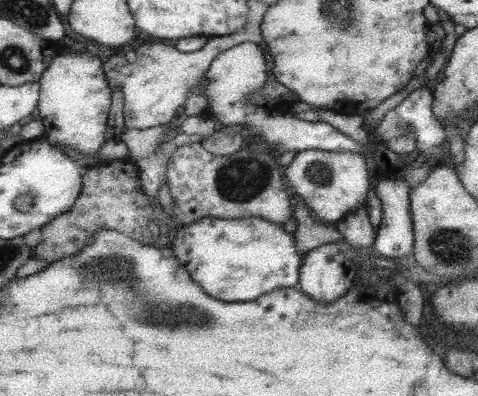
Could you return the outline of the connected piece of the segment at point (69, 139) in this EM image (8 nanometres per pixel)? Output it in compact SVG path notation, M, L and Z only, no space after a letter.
M87 51L82 54L62 52L55 55L50 68L42 75L39 120L44 123L44 140L54 146L70 147L87 161L85 167L98 164L96 151L102 146L106 112L110 106L110 89L102 76L100 60Z

